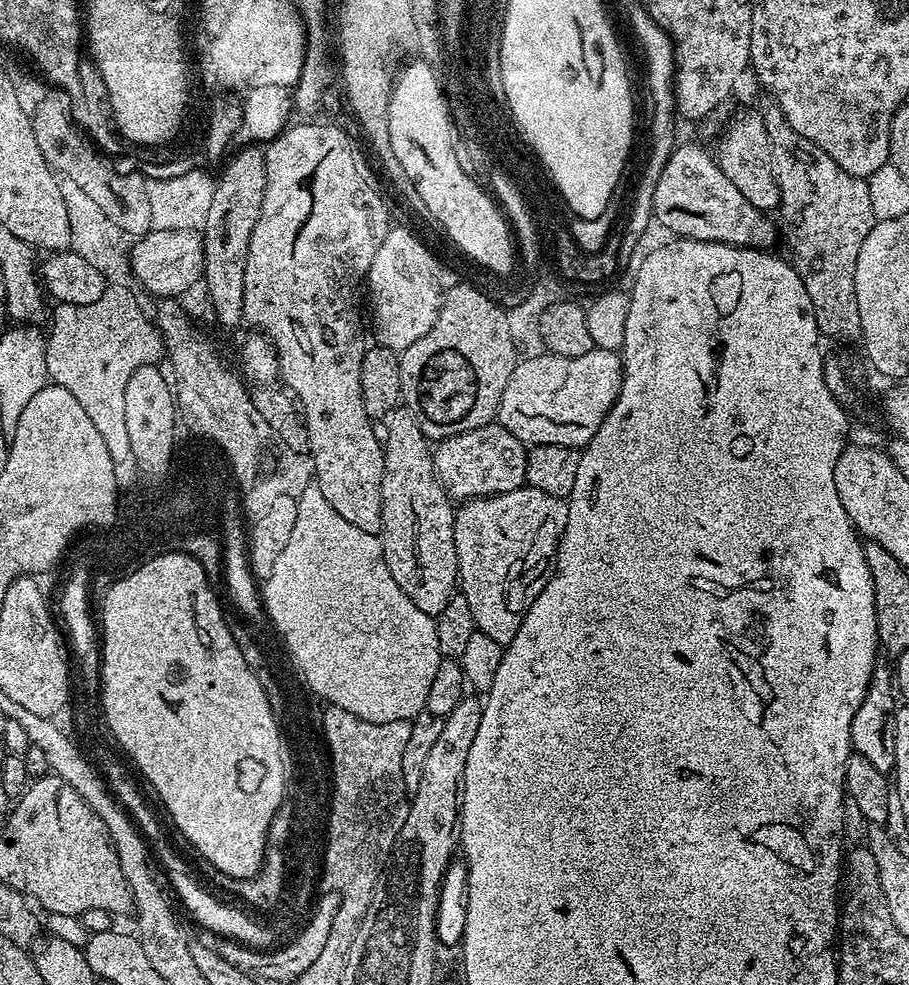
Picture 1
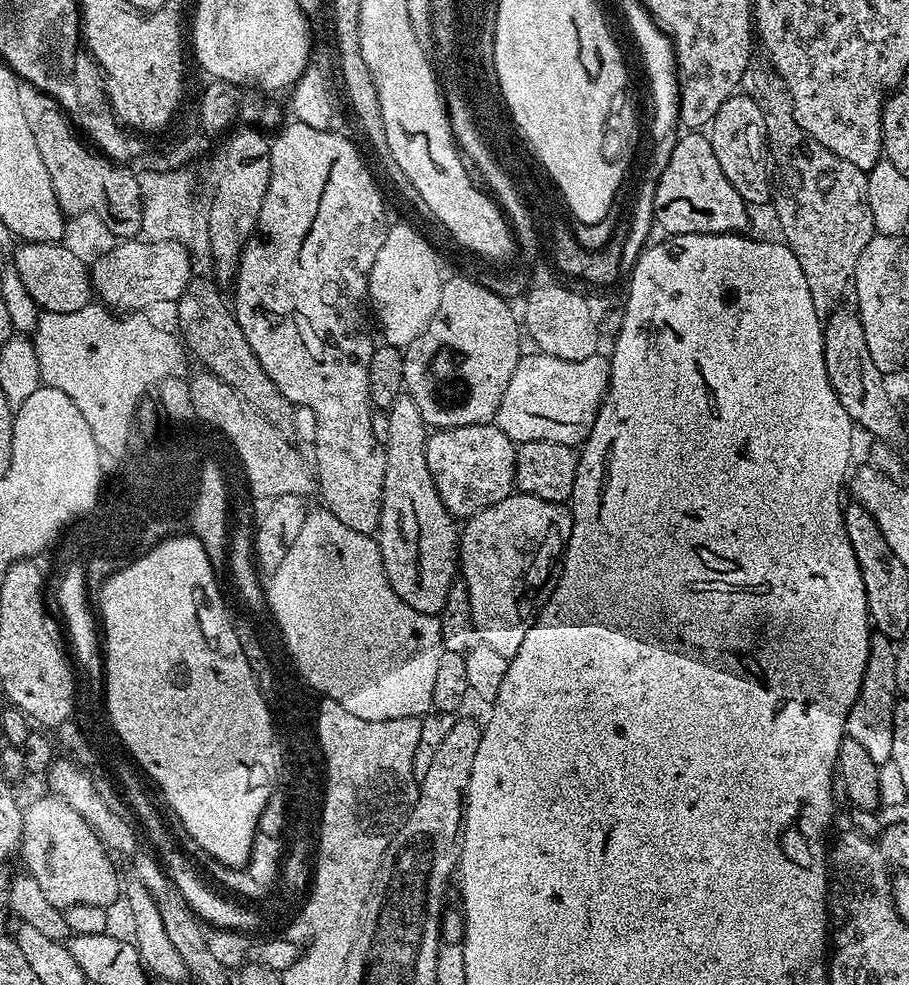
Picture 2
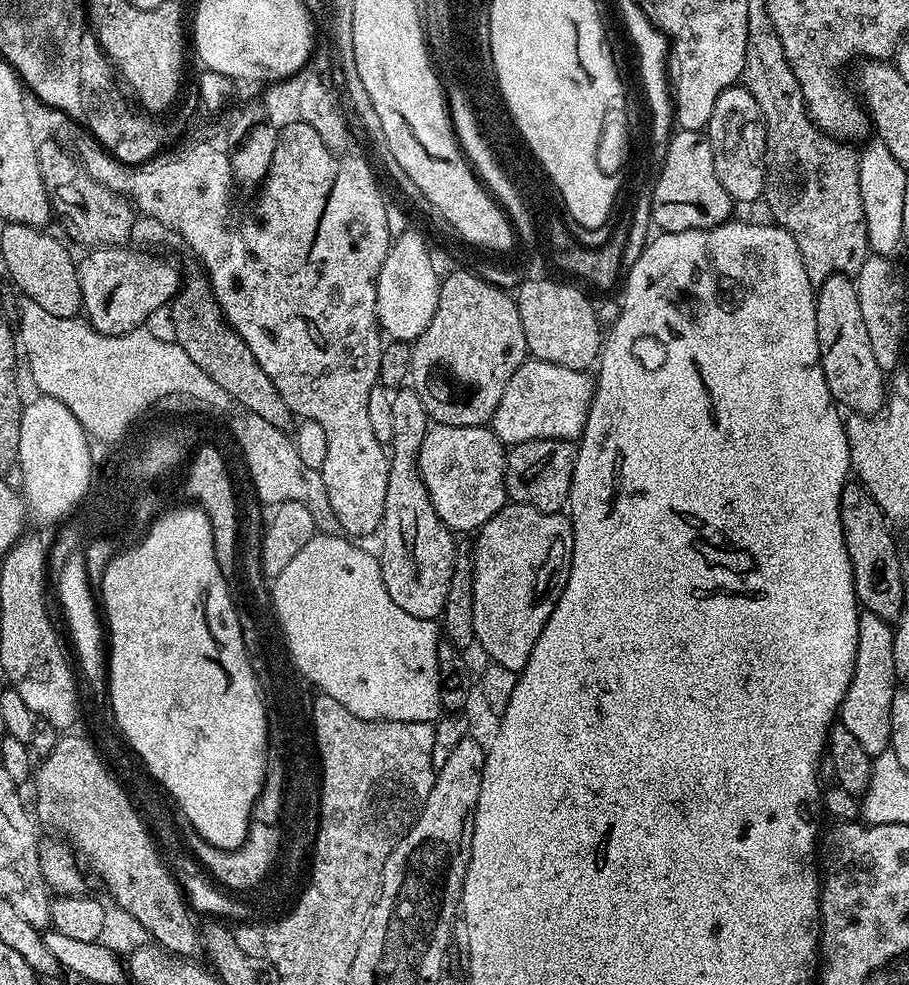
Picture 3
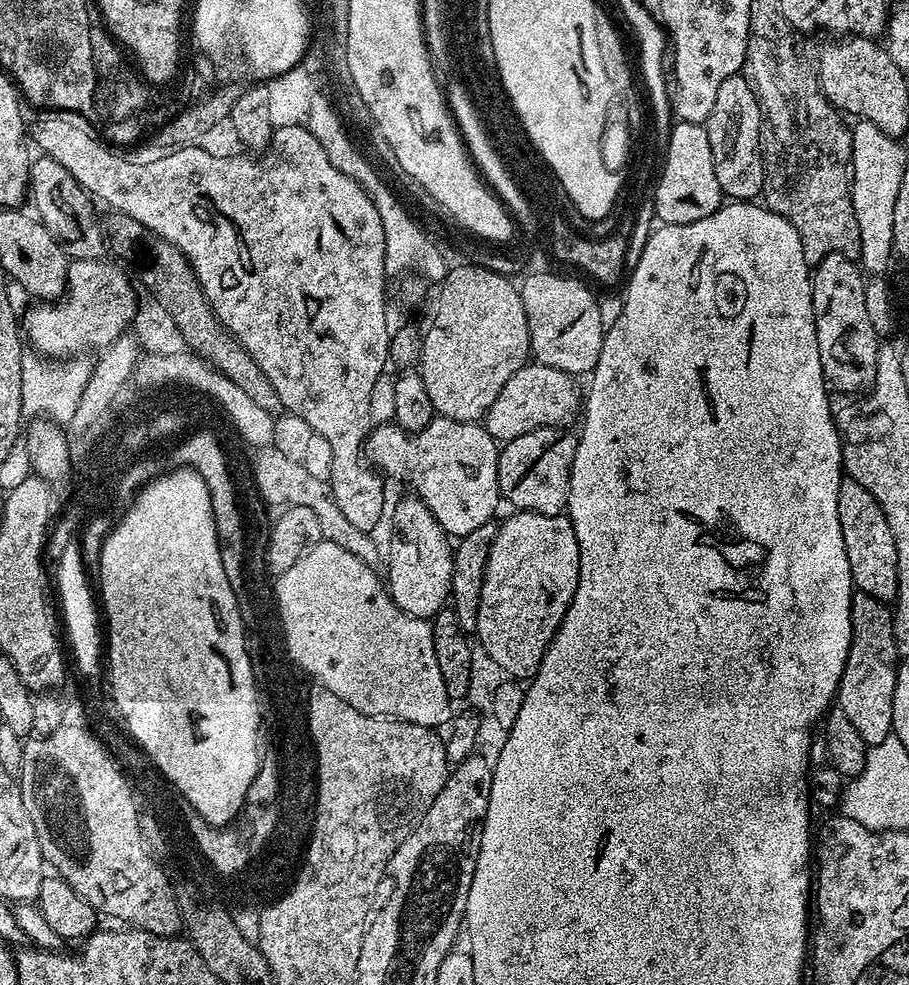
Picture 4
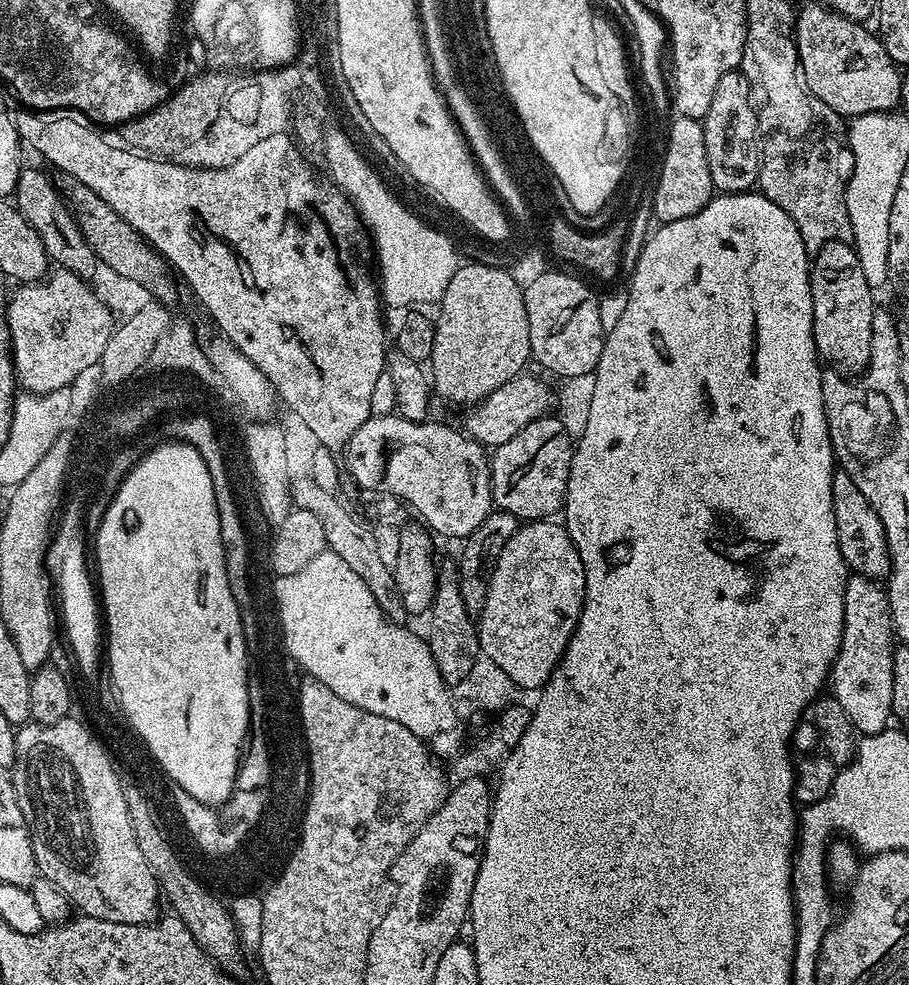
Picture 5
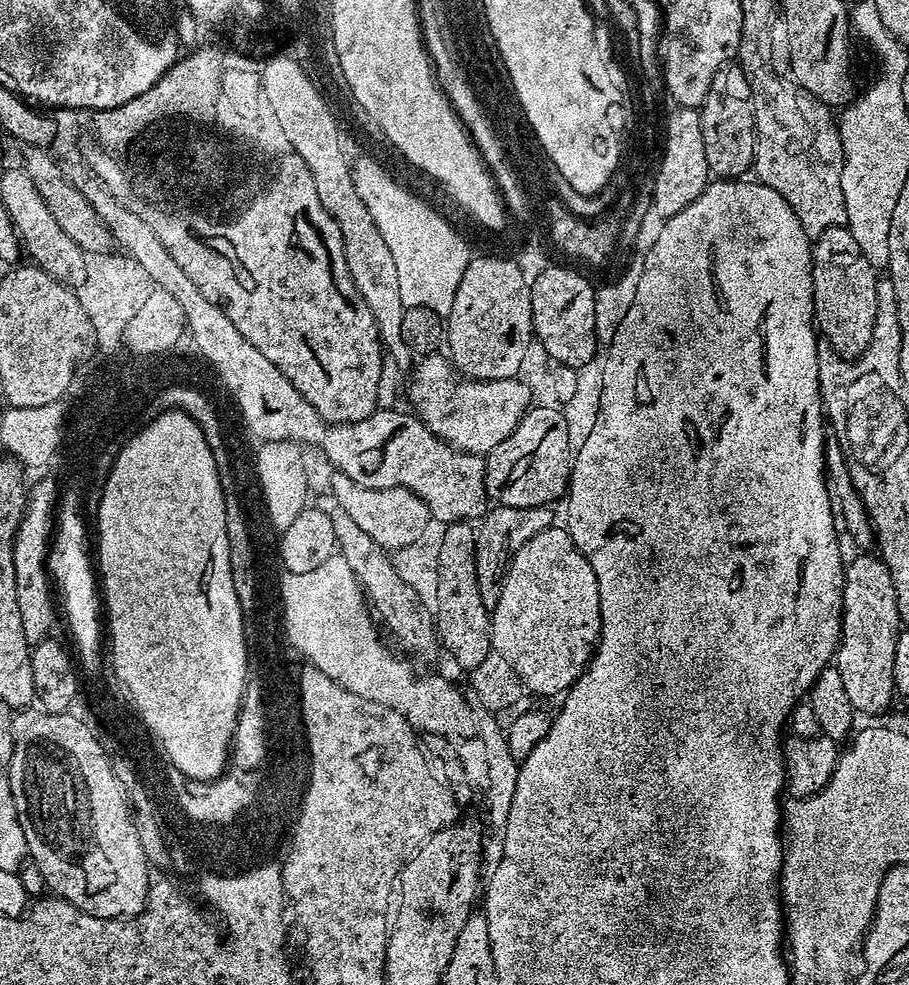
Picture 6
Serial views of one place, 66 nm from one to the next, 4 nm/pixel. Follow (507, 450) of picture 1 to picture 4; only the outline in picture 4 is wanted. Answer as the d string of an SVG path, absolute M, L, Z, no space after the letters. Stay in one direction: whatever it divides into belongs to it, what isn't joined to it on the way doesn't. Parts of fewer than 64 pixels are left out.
M436 414L426 427L411 434L401 430L394 422L379 424L369 431L366 439L366 456L371 467L385 477L393 476L396 480L405 480L412 487L409 489L428 507L430 514L434 514L434 518L449 537L459 538L470 534L470 530L478 530L478 526L493 519L496 507L502 504L498 486L500 448L498 441L484 429L483 423L467 424Z

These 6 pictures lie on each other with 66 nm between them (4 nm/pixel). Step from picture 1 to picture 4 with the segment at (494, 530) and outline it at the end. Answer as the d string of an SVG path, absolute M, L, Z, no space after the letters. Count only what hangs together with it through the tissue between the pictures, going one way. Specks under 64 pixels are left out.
M523 510L511 514L513 516L505 518L504 525L501 523L497 527L496 537L488 547L474 636L480 639L485 654L504 671L503 675L514 680L536 674L548 643L556 636L560 622L572 604L578 586L580 559L578 538L567 515L547 516Z

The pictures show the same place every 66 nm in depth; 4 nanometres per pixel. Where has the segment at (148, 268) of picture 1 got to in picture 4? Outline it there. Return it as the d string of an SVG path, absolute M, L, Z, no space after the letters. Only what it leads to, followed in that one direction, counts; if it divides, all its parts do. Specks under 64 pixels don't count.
M100 256L77 257L68 264L66 290L58 301L41 301L31 305L22 316L22 328L29 345L39 355L49 359L67 359L83 353L84 347L102 350L125 333L133 321L137 309L136 294L124 267L115 259L96 258Z

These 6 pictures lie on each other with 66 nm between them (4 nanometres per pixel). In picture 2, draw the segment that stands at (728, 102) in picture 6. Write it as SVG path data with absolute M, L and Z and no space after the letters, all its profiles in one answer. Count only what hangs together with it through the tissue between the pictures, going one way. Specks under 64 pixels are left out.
M733 94L729 100L722 102L718 114L712 119L710 125L710 139L714 158L718 158L718 166L722 174L730 178L730 186L738 190L745 204L767 205L772 199L772 181L766 126L758 102L754 102L751 96L743 94Z

